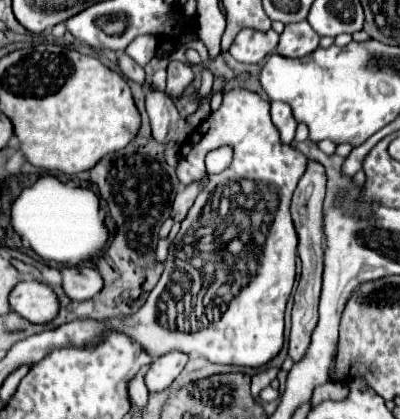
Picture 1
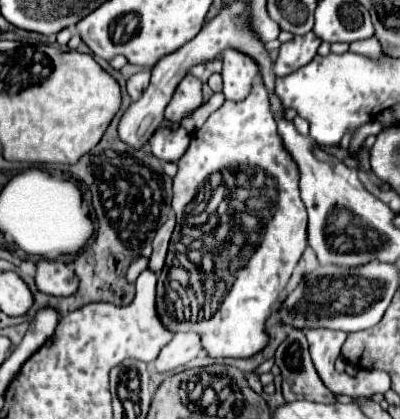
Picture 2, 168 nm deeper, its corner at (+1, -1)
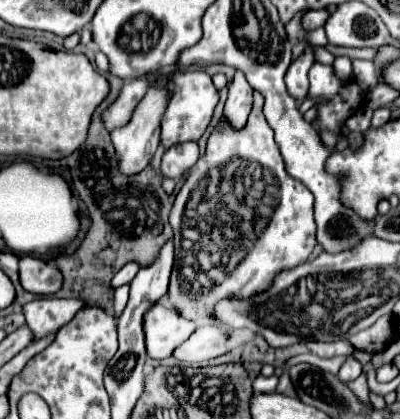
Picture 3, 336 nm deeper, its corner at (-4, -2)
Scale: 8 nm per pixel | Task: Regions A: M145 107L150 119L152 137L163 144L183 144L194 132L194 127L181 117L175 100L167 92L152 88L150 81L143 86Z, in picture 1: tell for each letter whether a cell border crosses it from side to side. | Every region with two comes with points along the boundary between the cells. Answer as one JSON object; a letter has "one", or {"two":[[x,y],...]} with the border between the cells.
{"A":"one"}

